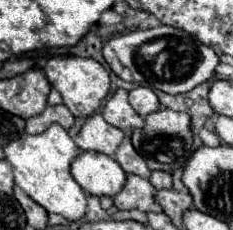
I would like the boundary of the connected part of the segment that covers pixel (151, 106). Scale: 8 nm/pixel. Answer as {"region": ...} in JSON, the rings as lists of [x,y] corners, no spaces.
{"region":[[[143,85],[129,91],[129,103],[141,117],[147,117],[147,115],[155,113],[161,107],[161,103],[159,103],[157,95],[153,93],[153,89],[143,87]]]}

